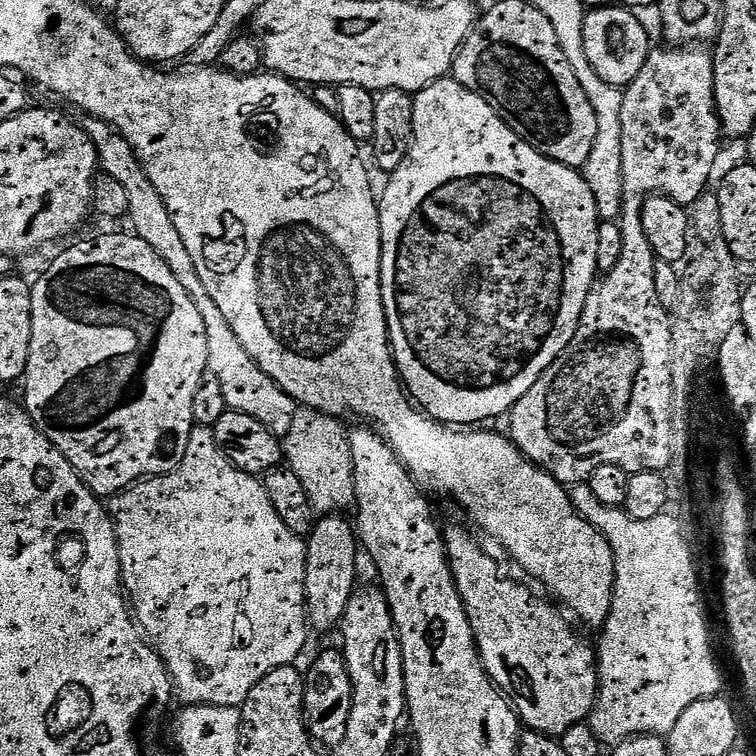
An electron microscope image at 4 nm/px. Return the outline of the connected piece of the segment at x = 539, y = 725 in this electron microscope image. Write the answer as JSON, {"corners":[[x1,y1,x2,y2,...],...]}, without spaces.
{"corners":[[445,527,442,535,452,577,464,603,476,639,476,648,480,651,480,661,488,671,492,683,507,696,516,715,531,731,560,738,572,728,583,725,596,706,598,691,598,656,593,645,591,648,568,625,569,617,555,603,547,604,546,601,531,596,520,584,500,584,499,566,480,549,479,542,466,529]]}

